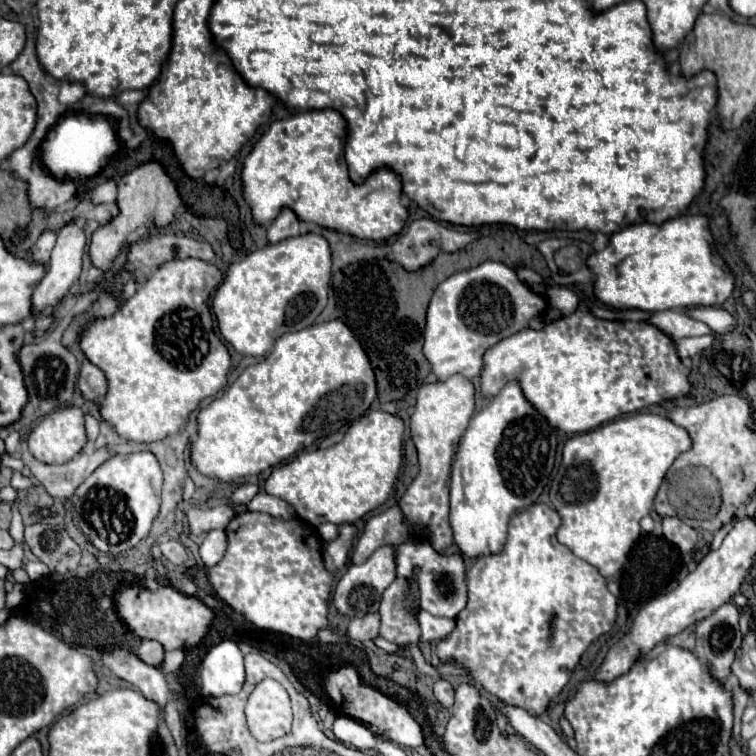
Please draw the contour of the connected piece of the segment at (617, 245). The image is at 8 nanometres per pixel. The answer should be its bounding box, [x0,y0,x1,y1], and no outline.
[588,215,734,313]

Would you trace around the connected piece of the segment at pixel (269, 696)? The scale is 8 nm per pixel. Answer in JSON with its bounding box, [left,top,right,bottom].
[246,679,292,741]

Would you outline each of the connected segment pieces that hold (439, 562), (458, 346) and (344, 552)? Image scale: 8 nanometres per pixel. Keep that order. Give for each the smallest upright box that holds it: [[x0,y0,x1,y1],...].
[[394,539,466,619],[424,261,546,381],[324,525,356,573]]

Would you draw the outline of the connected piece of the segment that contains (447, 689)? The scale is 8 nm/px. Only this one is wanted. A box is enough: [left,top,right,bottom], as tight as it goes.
[434,679,454,707]

